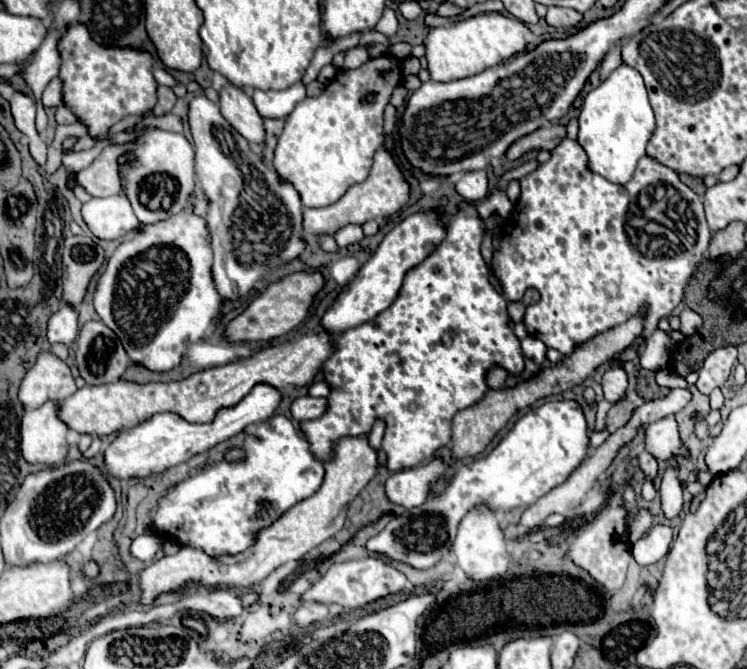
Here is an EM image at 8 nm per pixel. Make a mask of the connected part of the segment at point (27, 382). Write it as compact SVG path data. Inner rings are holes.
M45 351L37 357L37 363L27 371L19 399L25 407L39 407L49 399L65 399L77 391L77 385L73 381L69 365L53 355L51 351Z

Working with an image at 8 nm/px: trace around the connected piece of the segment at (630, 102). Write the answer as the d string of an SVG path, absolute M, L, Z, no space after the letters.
M621 65L585 97L579 115L577 143L587 153L589 171L605 177L611 183L627 183L637 167L637 161L645 155L653 129L655 115L649 105L643 77L637 73L637 69Z

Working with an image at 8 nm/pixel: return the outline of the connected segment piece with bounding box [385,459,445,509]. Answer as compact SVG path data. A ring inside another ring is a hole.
M439 459L427 465L417 465L411 469L395 471L385 483L387 497L405 509L415 509L417 505L423 505L423 501L429 495L429 485L443 471L445 471L445 465Z

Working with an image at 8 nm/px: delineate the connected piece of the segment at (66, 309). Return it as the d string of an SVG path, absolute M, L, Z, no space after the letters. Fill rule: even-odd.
M61 305L59 311L49 321L49 333L47 333L49 343L71 345L79 329L77 321L79 321L79 311L73 309L71 305Z

